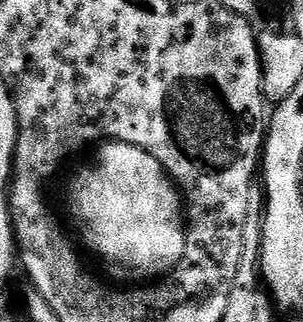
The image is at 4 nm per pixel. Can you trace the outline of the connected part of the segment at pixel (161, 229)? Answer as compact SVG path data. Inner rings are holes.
M107 141L97 148L98 156L91 167L78 171L70 183L70 215L86 242L85 250L99 255L126 281L154 281L165 277L184 257L186 220L184 200L166 170L144 149L127 143Z

